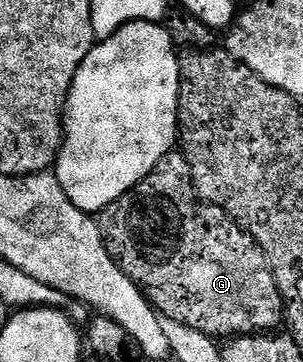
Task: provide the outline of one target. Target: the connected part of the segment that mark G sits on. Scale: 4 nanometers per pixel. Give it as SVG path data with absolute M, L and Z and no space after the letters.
M174 152L163 156L163 160L159 160L159 164L155 164L152 172L134 190L128 190L123 196L119 196L119 200L115 200L106 210L101 211L99 225L101 235L105 237L105 246L109 249L109 255L120 264L121 271L143 291L154 310L159 314L170 317L171 320L177 320L188 328L198 329L199 332L209 335L214 340L232 340L243 334L273 332L280 327L277 326L280 322L286 321L287 307L279 292L273 270L269 267L269 261L263 252L263 248L254 242L252 236L239 223L233 221L233 217L227 211L221 210L217 206L208 205L198 199L197 192L193 188L191 168L187 164L184 154Z

